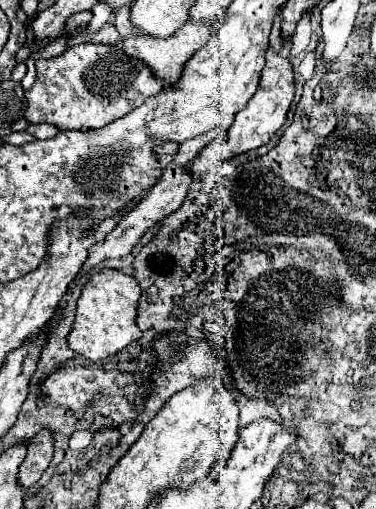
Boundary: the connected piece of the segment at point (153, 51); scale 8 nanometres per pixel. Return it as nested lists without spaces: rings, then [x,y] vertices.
[[[185,24],[171,38],[147,38],[147,34],[131,34],[131,38],[121,40],[121,46],[129,56],[147,62],[151,66],[151,70],[159,78],[163,78],[165,88],[169,88],[171,84],[175,84],[179,80],[185,62],[195,54],[195,50],[199,50],[209,40],[209,36],[211,36],[211,26],[207,26],[207,24],[205,26],[203,24]]]

